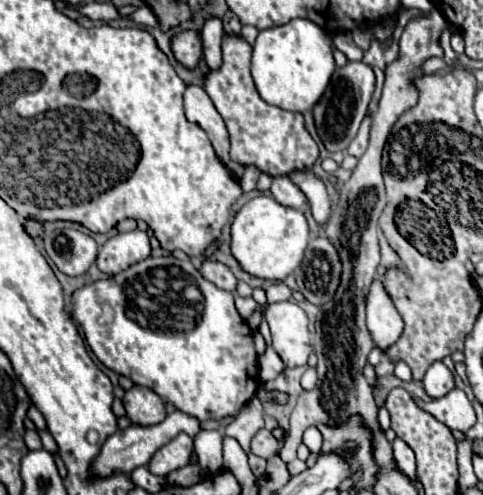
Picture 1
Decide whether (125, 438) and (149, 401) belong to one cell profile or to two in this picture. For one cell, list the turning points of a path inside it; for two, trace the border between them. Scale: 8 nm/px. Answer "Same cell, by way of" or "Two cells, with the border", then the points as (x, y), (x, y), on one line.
Two cells, with the border (132, 424), (144, 426), (157, 425), (157, 423), (161, 423), (161, 421), (165, 419), (165, 417), (168, 415)

